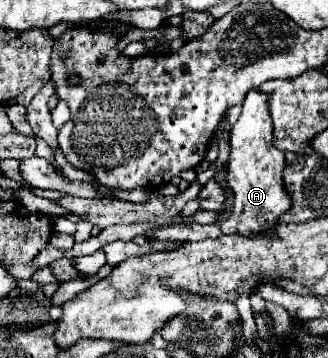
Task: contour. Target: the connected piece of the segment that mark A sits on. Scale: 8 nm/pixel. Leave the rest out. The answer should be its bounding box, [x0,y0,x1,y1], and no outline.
[154,90,290,242]

